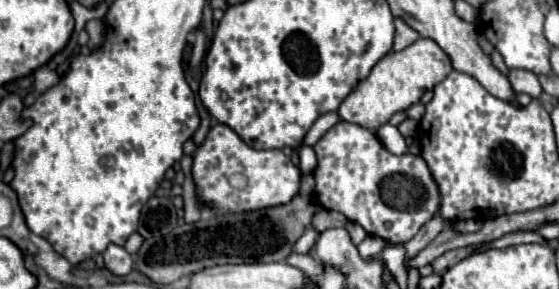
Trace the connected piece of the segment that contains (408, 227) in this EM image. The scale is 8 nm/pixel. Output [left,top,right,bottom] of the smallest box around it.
[313,122,439,244]

